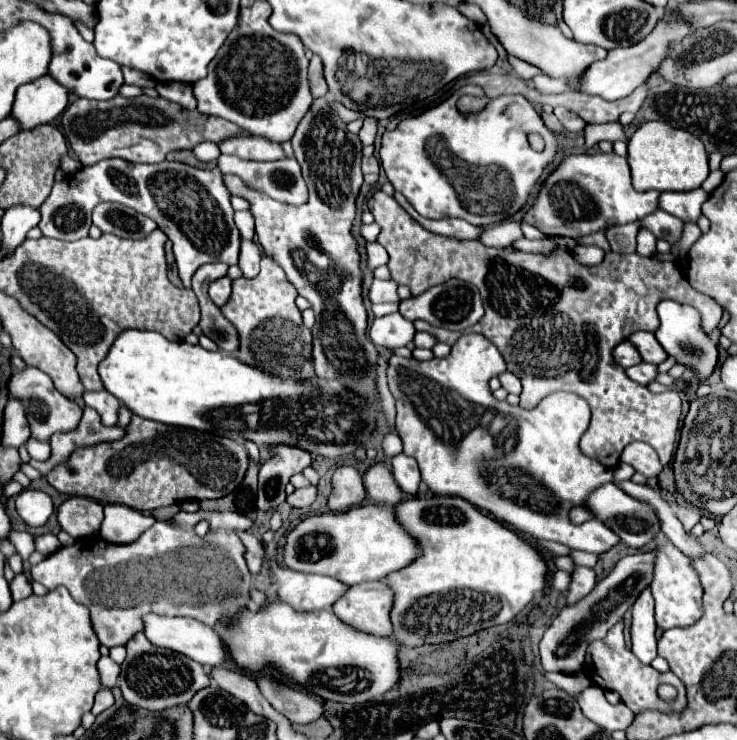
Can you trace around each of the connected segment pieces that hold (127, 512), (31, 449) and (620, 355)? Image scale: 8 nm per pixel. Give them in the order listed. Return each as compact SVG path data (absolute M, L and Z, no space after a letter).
M105 506L105 520L99 530L101 538L111 544L135 542L147 528L157 520L151 515L141 514L127 506Z
M29 438L27 444L25 444L29 456L33 460L41 460L45 462L49 456L51 456L51 448L49 448L49 442L47 440L35 440L35 438Z
M623 340L621 344L617 344L613 350L613 356L615 356L615 362L621 364L623 368L629 368L629 366L643 362L643 358L639 356L639 350L629 340Z

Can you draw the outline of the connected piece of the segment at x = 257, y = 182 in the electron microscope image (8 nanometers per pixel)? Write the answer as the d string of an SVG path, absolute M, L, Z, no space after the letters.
M221 154L217 160L217 168L221 170L223 176L235 174L245 182L247 188L265 192L267 196L271 196L277 202L285 202L285 204L293 204L293 206L307 202L307 186L305 186L305 180L301 176L301 168L295 158L283 158L277 162L251 162L251 160L239 160L235 156Z

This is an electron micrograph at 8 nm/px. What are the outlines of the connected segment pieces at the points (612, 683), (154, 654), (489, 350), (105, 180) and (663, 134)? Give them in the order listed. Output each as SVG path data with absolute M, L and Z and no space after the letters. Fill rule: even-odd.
M619 620L609 634L605 636L605 640L593 640L587 646L587 654L585 654L585 664L583 664L583 672L589 674L591 682L601 686L603 690L615 690L621 694L621 700L625 706L629 706L635 714L639 714L641 710L661 710L661 712L679 712L687 706L687 696L685 696L685 686L683 682L673 674L673 672L657 672L653 666L645 666L641 664L635 654L625 646L625 634L623 634L623 620ZM661 684L671 684L677 688L677 698L673 700L663 700L657 694L657 688Z
M139 632L135 638L127 642L127 658L121 664L119 686L127 704L135 708L143 708L149 712L161 712L179 704L187 704L195 692L207 688L211 678L205 674L205 668L183 654L175 654L173 650L161 650L151 646L147 638Z
M463 334L453 346L447 358L433 358L419 362L415 358L391 356L387 366L389 390L397 402L397 432L403 440L403 452L419 462L421 478L433 494L459 496L473 506L487 510L493 518L523 532L531 538L553 540L569 546L571 550L583 550L591 554L603 554L611 550L619 536L603 526L599 520L583 522L575 526L569 522L571 506L581 506L593 488L611 482L611 470L583 456L579 450L579 438L589 428L591 410L581 396L573 392L555 392L541 400L533 410L513 408L507 402L497 402L489 390L489 380L507 370L497 346L483 334ZM549 496L568 499L568 502L549 502Z
M119 158L101 160L63 182L55 182L49 198L39 208L39 228L43 236L57 240L85 238L91 228L91 210L103 202L129 206L157 222L159 230L173 242L179 278L185 288L191 288L191 276L207 262L237 264L241 234L233 222L229 192L217 168L201 170L181 162L131 164Z
M645 122L629 140L629 166L633 176L633 186L639 192L645 190L675 190L687 192L701 188L709 174L707 152L699 138L687 130L673 128L667 122Z

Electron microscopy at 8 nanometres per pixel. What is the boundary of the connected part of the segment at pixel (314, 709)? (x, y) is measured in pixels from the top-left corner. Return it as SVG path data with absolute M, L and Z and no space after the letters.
M261 674L255 680L271 706L293 724L309 724L323 716L323 704L315 696L279 684L271 674Z

